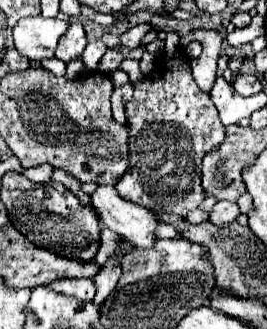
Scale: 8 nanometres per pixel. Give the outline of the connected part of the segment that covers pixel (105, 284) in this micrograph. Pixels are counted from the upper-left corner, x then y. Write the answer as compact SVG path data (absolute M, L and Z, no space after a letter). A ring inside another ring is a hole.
M105 263L103 265L99 275L93 279L95 287L97 287L97 295L93 299L95 305L101 305L105 301L105 297L113 291L119 277L121 277L121 263Z

